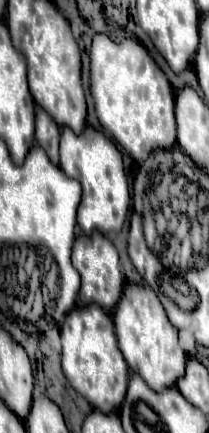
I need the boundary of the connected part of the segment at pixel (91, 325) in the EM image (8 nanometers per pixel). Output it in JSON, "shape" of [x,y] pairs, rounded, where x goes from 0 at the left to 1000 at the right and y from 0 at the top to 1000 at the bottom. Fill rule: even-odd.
{"shape":[[[478,707],[354,711],[335,716],[335,725],[316,725],[297,744],[287,781],[297,781],[297,855],[344,896],[373,910],[392,910],[459,947],[488,947],[498,956],[555,952],[584,933],[584,919],[603,915],[612,845],[603,831],[584,827],[584,813],[565,808],[536,730]]]}

